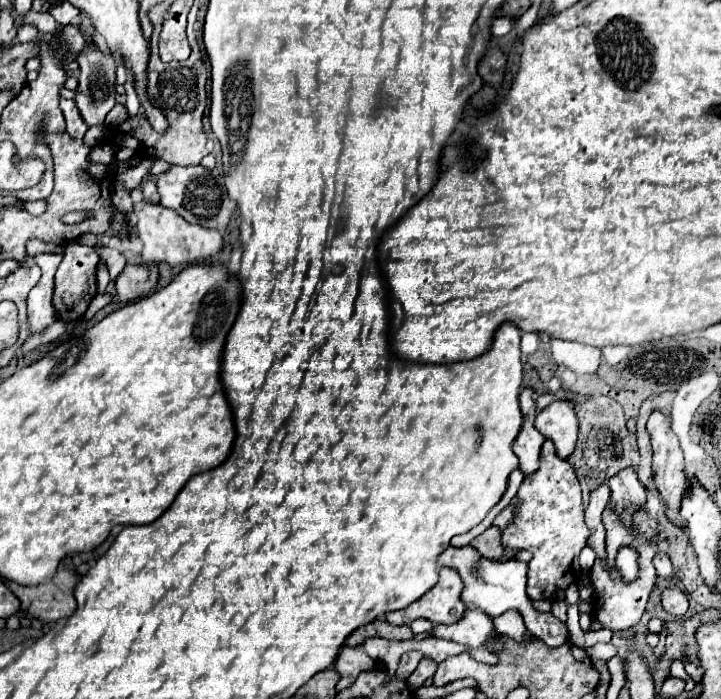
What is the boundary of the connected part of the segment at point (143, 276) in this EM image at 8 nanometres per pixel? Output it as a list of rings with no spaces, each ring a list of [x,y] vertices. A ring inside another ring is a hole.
[[[156,263],[126,265],[124,271],[116,277],[116,295],[122,303],[130,303],[156,291],[156,283],[158,283]]]

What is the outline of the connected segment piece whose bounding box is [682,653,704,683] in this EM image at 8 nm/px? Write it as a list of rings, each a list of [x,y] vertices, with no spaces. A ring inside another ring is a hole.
[[[682,653],[682,661],[684,661],[684,669],[686,669],[686,673],[690,675],[690,679],[694,679],[694,683],[700,683],[704,671],[702,671],[696,663],[690,663],[690,661],[686,659],[686,653]]]

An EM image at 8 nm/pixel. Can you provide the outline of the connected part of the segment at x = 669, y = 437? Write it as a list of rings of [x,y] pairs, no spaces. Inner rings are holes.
[[[654,411],[648,419],[648,433],[652,437],[652,449],[654,449],[654,457],[652,457],[652,471],[654,471],[654,483],[658,493],[662,495],[662,499],[666,501],[666,517],[670,519],[672,525],[684,527],[684,521],[680,521],[680,503],[684,499],[684,495],[690,491],[690,477],[686,475],[686,465],[684,465],[684,455],[680,449],[680,441],[678,435],[672,431],[670,425],[670,417],[666,417],[662,411]]]

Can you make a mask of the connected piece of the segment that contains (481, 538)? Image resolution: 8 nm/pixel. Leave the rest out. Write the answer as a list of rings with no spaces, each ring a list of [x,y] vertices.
[[[488,527],[484,533],[480,533],[476,539],[472,539],[470,545],[476,551],[480,551],[480,555],[484,555],[486,559],[494,559],[494,557],[500,557],[504,553],[498,527]]]

